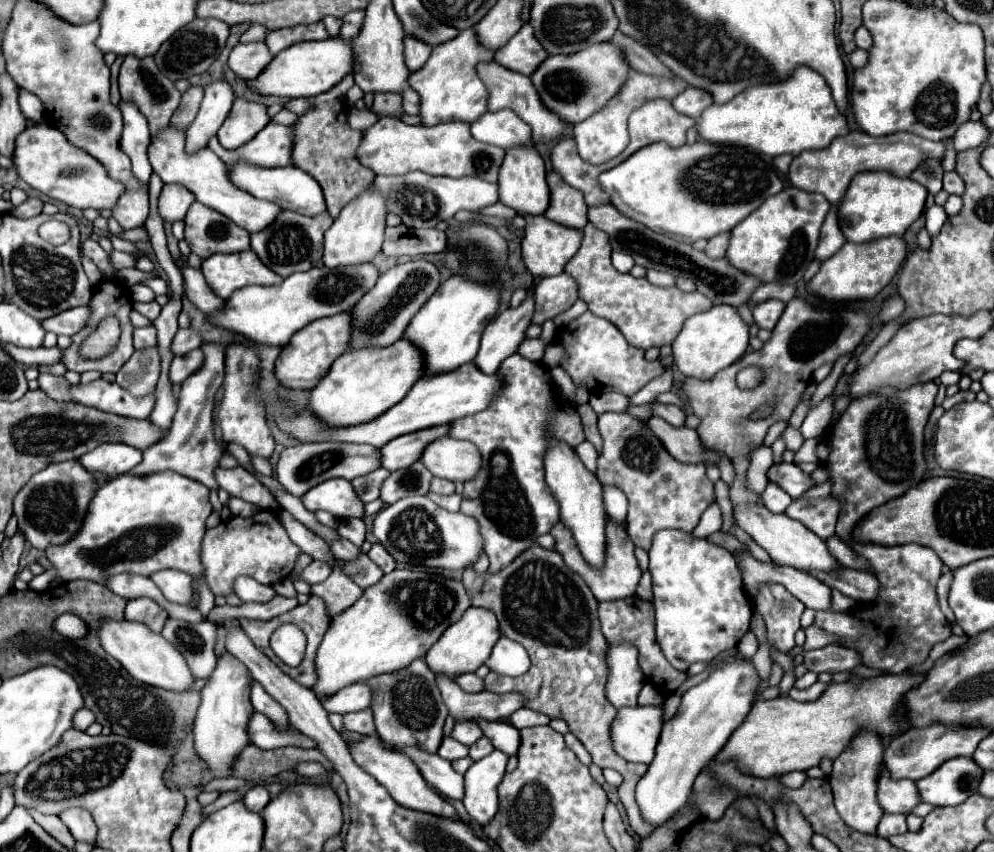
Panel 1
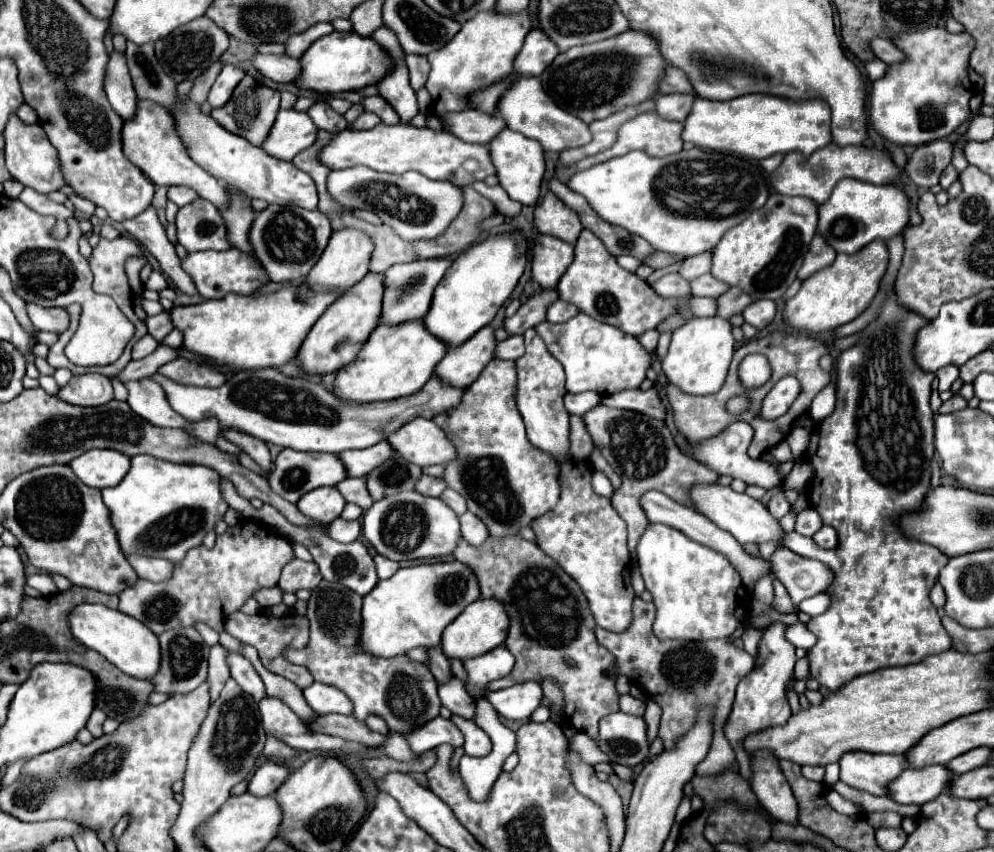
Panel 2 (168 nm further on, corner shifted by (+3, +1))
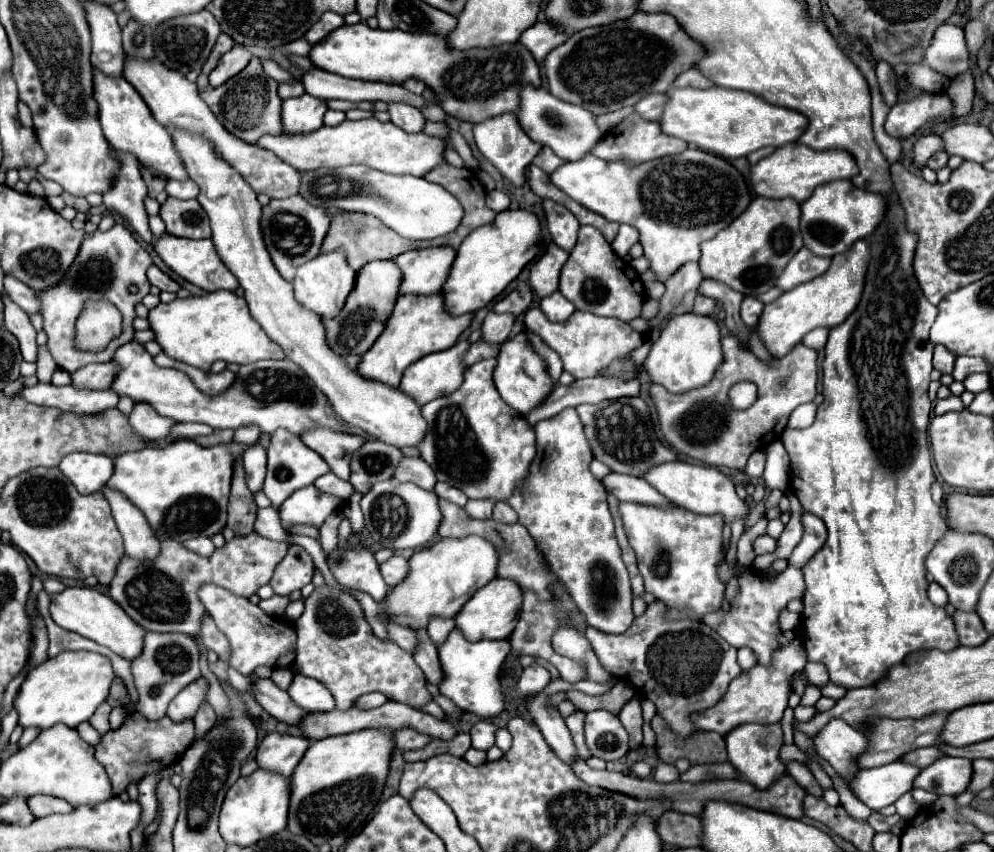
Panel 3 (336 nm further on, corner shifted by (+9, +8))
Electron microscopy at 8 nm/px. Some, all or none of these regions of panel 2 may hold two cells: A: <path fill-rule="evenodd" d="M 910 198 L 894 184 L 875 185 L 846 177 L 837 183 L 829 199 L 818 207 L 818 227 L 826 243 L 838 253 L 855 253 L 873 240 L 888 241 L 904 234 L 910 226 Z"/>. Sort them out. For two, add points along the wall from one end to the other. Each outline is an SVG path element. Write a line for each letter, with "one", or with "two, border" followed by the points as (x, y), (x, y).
A: one

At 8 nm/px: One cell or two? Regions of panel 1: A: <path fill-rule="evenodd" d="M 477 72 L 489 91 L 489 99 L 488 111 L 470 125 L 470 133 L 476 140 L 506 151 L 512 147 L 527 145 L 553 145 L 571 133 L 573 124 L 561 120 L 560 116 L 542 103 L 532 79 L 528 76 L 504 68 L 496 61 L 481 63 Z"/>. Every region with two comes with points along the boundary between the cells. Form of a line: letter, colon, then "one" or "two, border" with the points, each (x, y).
A: two, border (488, 111), (505, 108), (511, 109), (529, 127), (532, 144)

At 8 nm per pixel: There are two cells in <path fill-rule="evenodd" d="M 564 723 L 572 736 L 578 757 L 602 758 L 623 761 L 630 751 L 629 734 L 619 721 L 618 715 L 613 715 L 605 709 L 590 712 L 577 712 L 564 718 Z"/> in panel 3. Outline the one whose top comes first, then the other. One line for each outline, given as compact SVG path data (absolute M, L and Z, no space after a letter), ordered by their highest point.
M605 709L586 712L584 735L588 752L591 757L623 761L630 751L629 734L619 721L618 715L613 715Z
M577 712L564 718L564 723L572 736L572 743L574 743L578 757L588 759L591 753L588 752L587 743L584 735L584 721L586 713Z

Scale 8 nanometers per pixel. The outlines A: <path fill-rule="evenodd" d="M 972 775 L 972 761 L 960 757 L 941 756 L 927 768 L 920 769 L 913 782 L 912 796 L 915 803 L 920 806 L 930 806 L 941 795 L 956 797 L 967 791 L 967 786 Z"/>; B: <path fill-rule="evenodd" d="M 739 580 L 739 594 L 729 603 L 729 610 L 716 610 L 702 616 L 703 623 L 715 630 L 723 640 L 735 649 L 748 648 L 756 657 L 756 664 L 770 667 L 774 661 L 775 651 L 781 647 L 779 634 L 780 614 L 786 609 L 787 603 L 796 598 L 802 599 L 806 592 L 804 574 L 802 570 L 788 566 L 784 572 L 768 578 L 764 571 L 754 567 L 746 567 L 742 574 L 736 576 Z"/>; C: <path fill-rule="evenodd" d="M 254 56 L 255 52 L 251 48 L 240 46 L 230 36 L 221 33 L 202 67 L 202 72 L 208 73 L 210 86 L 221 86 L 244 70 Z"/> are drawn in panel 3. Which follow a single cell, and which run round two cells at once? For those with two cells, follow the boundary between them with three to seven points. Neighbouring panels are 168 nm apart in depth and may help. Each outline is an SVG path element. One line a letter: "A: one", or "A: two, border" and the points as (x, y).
A: two, border (914, 788), (926, 789), (940, 796)
B: one
C: two, border (235, 44), (218, 60), (214, 68), (208, 73)

